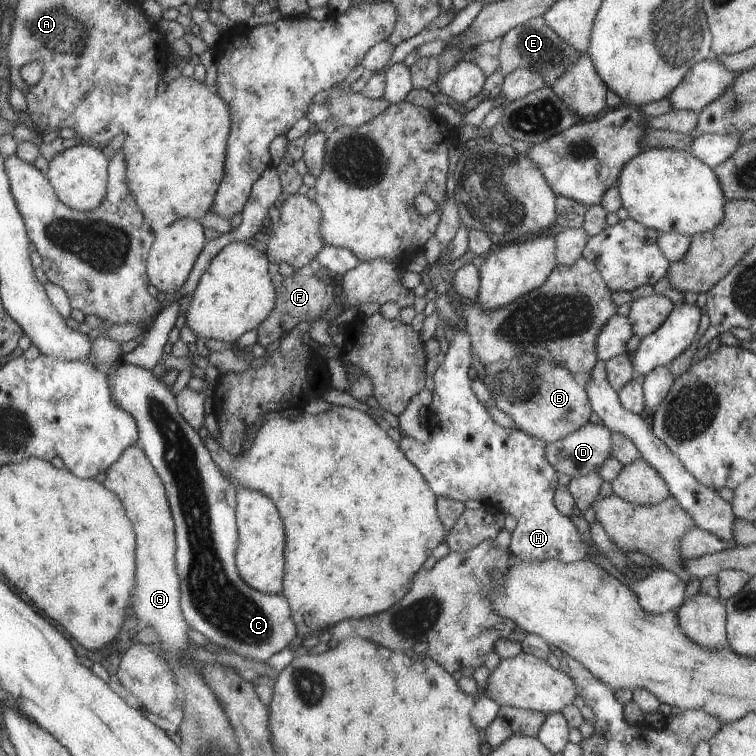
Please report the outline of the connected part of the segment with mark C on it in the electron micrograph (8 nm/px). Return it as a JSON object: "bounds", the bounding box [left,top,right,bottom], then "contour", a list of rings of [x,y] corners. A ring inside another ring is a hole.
{"bounds":[109,360,297,663],"contour":[[[116,360],[114,371],[110,372],[109,388],[118,407],[130,414],[138,430],[137,443],[145,453],[147,460],[154,465],[155,472],[165,485],[166,497],[174,520],[176,542],[177,574],[180,578],[180,606],[183,618],[189,628],[203,634],[211,645],[231,651],[244,659],[258,663],[279,652],[297,634],[294,621],[290,617],[289,601],[281,592],[275,594],[262,593],[251,588],[238,575],[237,561],[234,556],[238,548],[237,517],[237,485],[229,478],[221,476],[214,459],[209,458],[206,446],[195,434],[195,429],[187,424],[186,419],[178,411],[174,395],[169,387],[142,366],[127,364]]]}

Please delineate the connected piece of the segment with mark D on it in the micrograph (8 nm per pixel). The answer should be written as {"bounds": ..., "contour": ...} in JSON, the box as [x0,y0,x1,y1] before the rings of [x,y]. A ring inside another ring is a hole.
{"bounds":[546,422,613,478],"contour":[[[587,422],[570,435],[546,443],[546,460],[570,478],[595,473],[613,456],[611,435],[605,425]]]}

